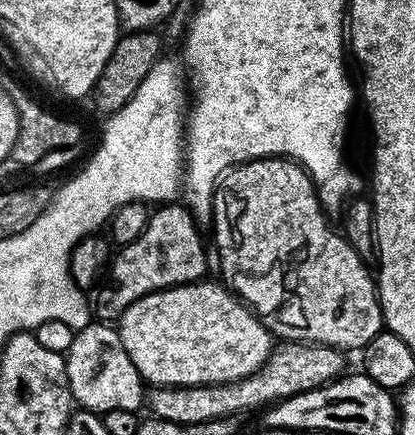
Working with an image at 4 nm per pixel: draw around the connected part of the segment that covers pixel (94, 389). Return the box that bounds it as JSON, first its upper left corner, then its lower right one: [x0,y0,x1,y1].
[65,321,143,413]

